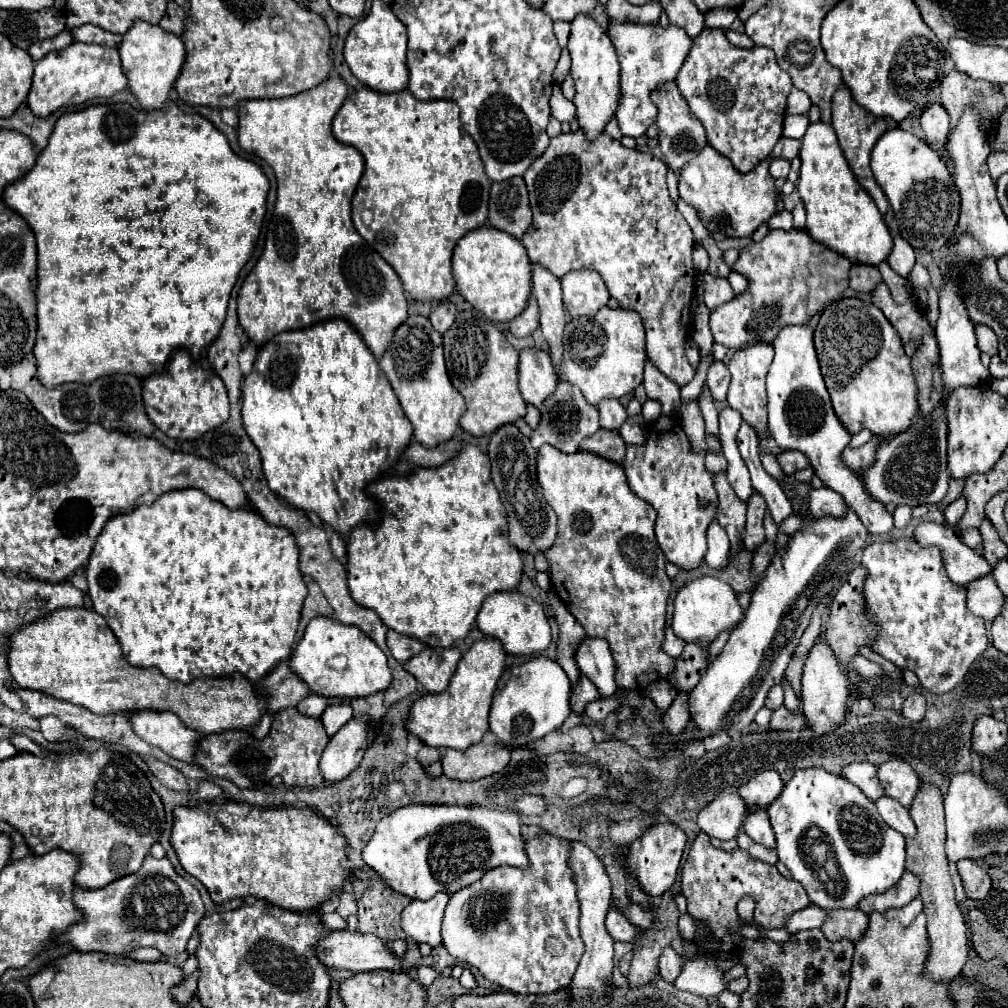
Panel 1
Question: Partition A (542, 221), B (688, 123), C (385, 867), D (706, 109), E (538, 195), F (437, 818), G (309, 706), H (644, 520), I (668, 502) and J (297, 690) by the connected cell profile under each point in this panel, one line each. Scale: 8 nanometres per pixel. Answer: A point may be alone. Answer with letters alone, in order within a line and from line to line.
A E
B
C F
D
G
H
I
J

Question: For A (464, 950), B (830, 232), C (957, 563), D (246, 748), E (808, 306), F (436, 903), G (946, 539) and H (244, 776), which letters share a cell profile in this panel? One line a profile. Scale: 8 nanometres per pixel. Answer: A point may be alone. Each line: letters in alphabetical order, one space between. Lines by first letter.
A
B
C G
D H
E
F

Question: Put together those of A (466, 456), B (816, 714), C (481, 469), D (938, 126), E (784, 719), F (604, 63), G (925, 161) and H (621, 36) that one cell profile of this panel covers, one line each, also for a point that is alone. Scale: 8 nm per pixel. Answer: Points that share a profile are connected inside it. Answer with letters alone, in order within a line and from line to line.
A C
B
D
E
F
G
H

